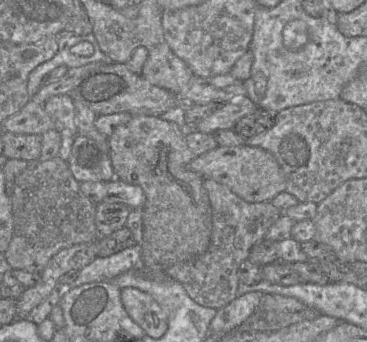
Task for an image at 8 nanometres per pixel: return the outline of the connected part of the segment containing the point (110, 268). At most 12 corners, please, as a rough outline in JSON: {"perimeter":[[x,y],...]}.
{"perimeter":[[140,244],[97,257],[65,291],[136,270]]}

